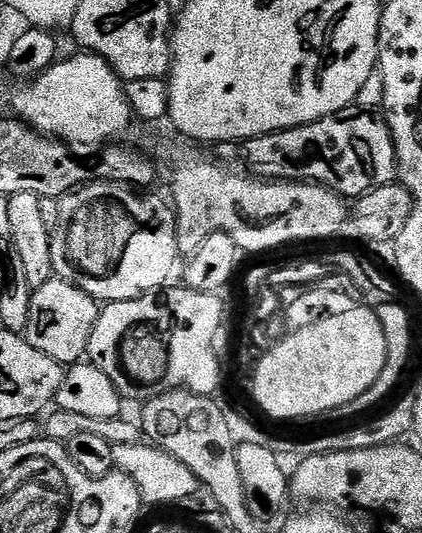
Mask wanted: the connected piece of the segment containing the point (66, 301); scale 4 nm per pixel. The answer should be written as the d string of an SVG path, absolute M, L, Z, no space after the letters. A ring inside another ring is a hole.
M53 278L45 286L34 289L29 302L29 322L25 338L33 350L41 350L45 358L70 366L80 363L87 356L89 338L101 311L100 301L94 300L85 290L64 280Z

